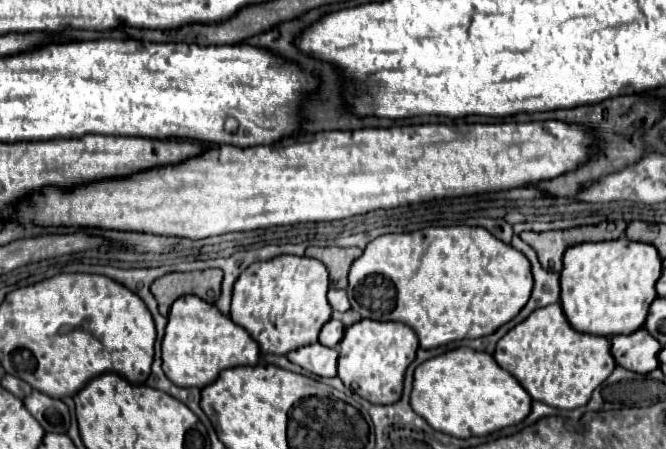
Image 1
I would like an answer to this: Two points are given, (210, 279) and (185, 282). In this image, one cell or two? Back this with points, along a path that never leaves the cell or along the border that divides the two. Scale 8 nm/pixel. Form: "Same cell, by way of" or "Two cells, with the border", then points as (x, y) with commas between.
Same cell, by way of (197, 281)

